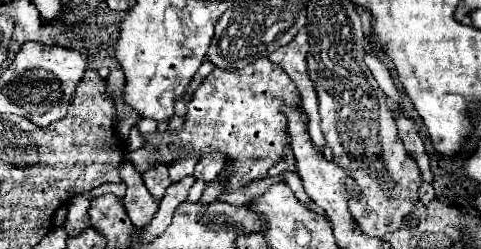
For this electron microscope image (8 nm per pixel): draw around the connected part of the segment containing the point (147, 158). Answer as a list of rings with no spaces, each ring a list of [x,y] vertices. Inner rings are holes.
[[[259,58],[241,70],[219,70],[217,68],[203,80],[203,84],[193,94],[193,100],[187,104],[187,116],[185,116],[183,130],[179,134],[171,134],[171,132],[145,134],[145,148],[131,152],[129,158],[135,164],[135,168],[141,172],[157,160],[171,164],[171,160],[177,158],[179,148],[189,150],[195,156],[199,156],[201,150],[205,150],[205,152],[221,150],[229,160],[233,160],[233,176],[229,178],[229,188],[237,190],[237,188],[249,184],[251,180],[265,178],[269,174],[269,168],[283,158],[283,150],[289,144],[289,134],[287,134],[287,120],[281,112],[281,106],[295,104],[295,102],[299,102],[299,92],[297,92],[295,84],[287,76],[287,72],[281,66],[273,64],[269,58]],[[155,146],[159,148],[157,152],[153,152]]]

